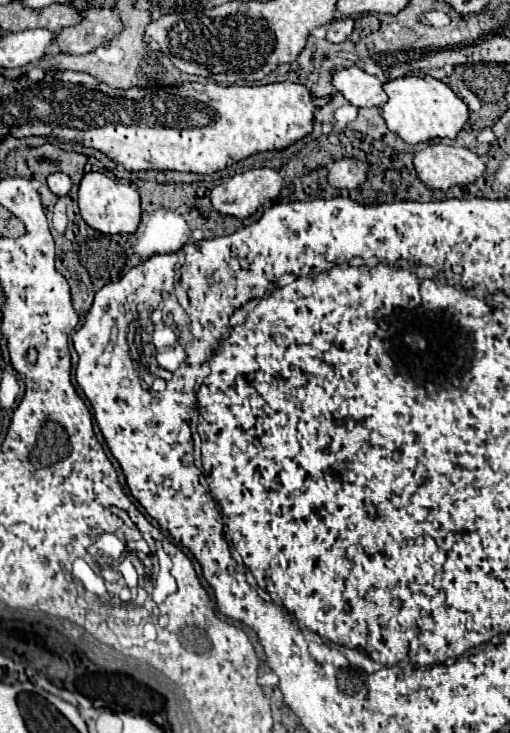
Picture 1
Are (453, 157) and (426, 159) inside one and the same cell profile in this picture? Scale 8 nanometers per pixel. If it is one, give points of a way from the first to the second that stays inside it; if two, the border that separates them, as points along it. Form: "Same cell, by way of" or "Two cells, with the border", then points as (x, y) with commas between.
Same cell, by way of (439, 164)

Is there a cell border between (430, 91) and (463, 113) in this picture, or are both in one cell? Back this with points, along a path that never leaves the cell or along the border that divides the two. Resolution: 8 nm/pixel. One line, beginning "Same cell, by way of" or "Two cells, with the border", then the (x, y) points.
Same cell, by way of (432, 107)

